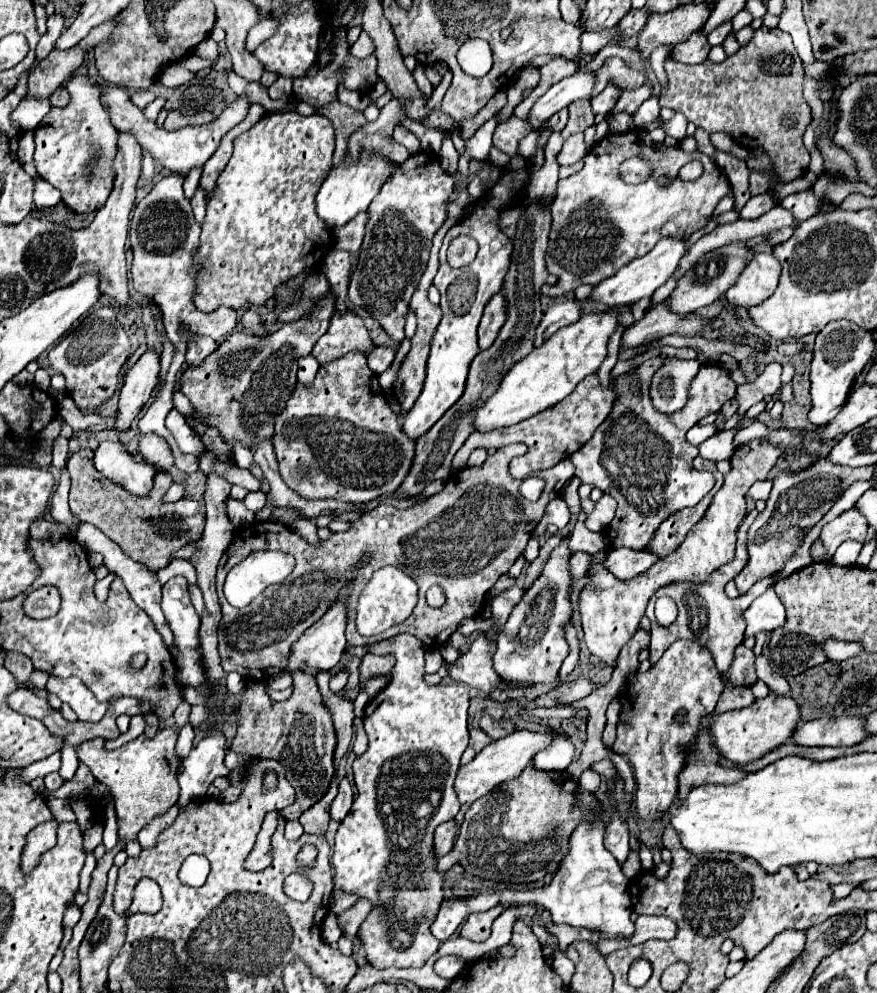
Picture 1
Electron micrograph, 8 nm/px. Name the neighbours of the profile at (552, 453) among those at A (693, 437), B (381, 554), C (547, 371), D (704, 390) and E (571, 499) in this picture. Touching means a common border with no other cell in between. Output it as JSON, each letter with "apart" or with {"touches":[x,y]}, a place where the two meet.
{"A":"apart","B":{"touches":[513,443]},"C":{"touches":[540,412]},"D":{"touches":[601,423]},"E":"apart"}

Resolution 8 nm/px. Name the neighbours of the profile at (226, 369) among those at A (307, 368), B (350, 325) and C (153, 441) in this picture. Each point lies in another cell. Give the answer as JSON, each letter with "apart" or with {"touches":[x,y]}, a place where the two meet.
{"A":{"touches":[297,366]},"B":{"touches":[323,333]},"C":"apart"}

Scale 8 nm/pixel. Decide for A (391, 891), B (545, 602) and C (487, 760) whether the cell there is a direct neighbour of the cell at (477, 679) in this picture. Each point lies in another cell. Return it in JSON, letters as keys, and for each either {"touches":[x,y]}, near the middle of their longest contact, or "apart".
{"A":{"touches":[459,682]},"B":{"touches":[494,670]},"C":"apart"}

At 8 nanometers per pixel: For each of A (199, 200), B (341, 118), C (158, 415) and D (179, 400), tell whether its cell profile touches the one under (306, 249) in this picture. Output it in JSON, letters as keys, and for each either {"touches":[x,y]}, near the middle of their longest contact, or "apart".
{"A":{"touches":[206,212]},"B":{"touches":[334,135]},"C":{"touches":[196,294]},"D":"apart"}

